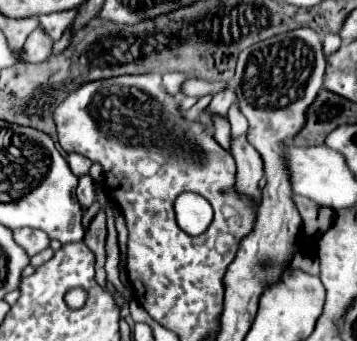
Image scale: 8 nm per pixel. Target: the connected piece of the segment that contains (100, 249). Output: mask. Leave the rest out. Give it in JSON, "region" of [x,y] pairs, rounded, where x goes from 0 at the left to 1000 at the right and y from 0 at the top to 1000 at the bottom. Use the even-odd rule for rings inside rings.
{"region":[[[283,616],[266,639],[261,639],[261,651],[255,651],[255,663],[249,663],[249,674],[244,674],[244,686],[238,686],[238,716],[255,727],[255,739],[266,745],[266,757],[272,757],[272,774],[266,774],[266,786],[272,786],[272,833],[277,839],[300,839],[300,821],[294,821],[294,698],[300,698],[300,669],[294,669],[294,622]]]}

